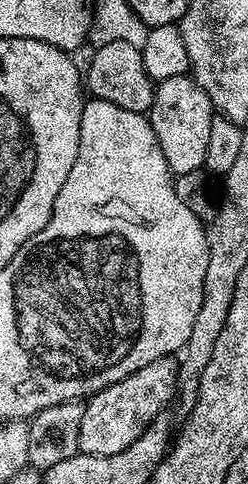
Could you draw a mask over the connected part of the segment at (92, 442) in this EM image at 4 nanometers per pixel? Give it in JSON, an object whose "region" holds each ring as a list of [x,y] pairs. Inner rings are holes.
{"region":[[[175,356],[154,359],[154,363],[138,367],[134,375],[87,398],[78,431],[80,452],[86,455],[118,455],[118,451],[126,451],[126,447],[130,447],[130,443],[134,443],[134,439],[138,439],[152,420],[161,416],[167,403],[169,406],[175,398],[177,368]]]}

